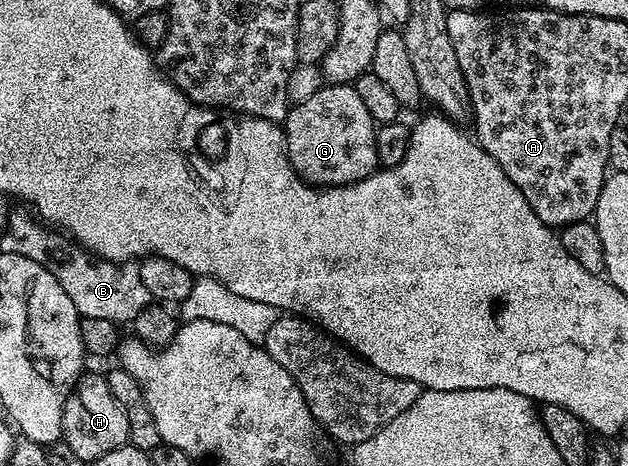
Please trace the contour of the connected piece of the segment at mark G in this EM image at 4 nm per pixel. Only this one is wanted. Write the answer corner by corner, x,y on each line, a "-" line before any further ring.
325,84
307,97
307,100
296,103
286,116
283,129
285,132
285,153
295,172
311,186
346,186
352,182
363,180
378,169
377,153
375,152
375,136
377,126
371,112
367,112
363,99
359,97
356,85

